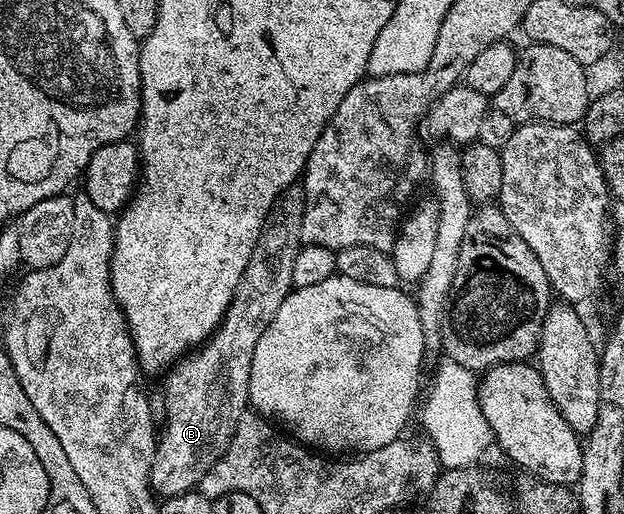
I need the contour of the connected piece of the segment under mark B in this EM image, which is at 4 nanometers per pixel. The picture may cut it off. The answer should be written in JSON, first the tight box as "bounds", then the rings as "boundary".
{"bounds":[151,185,304,498],"boundary":[[[298,185],[291,186],[273,204],[261,228],[261,236],[257,236],[257,248],[253,248],[249,268],[245,268],[245,276],[241,276],[241,284],[237,284],[237,292],[225,312],[223,323],[202,346],[176,362],[170,373],[166,375],[166,378],[168,377],[167,388],[165,388],[167,417],[162,423],[161,433],[157,438],[155,463],[151,469],[151,489],[156,495],[172,498],[178,494],[192,493],[205,476],[205,472],[209,472],[209,468],[213,468],[213,464],[223,455],[225,448],[229,448],[241,416],[248,413],[249,376],[253,368],[253,352],[257,352],[257,340],[261,340],[265,328],[273,324],[273,316],[277,316],[277,308],[281,308],[281,304],[285,304],[285,300],[291,295],[293,260],[297,260],[299,247],[304,245],[301,232],[304,216],[303,191]]]}

